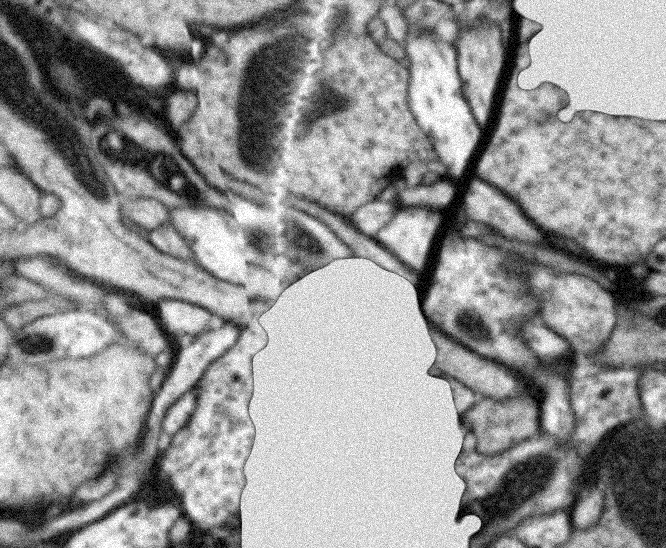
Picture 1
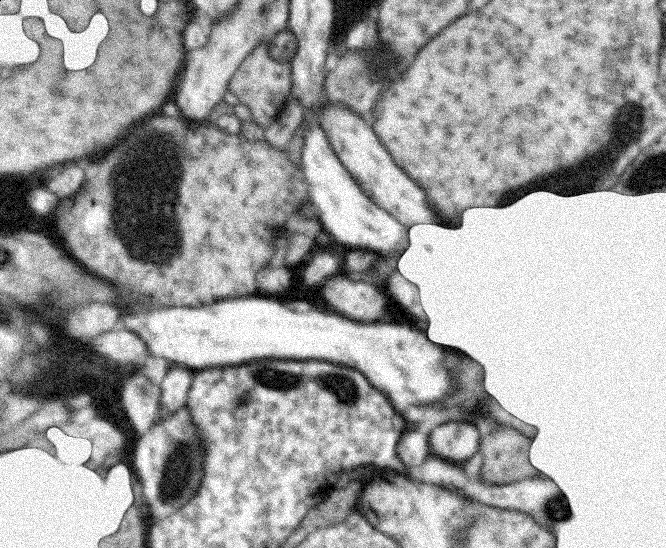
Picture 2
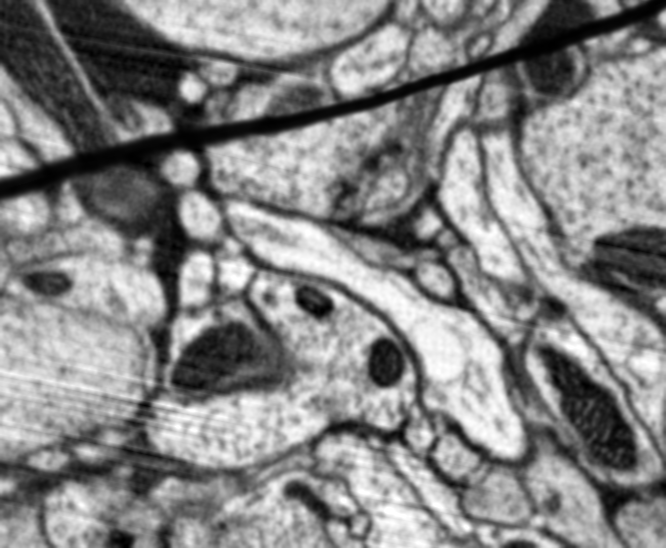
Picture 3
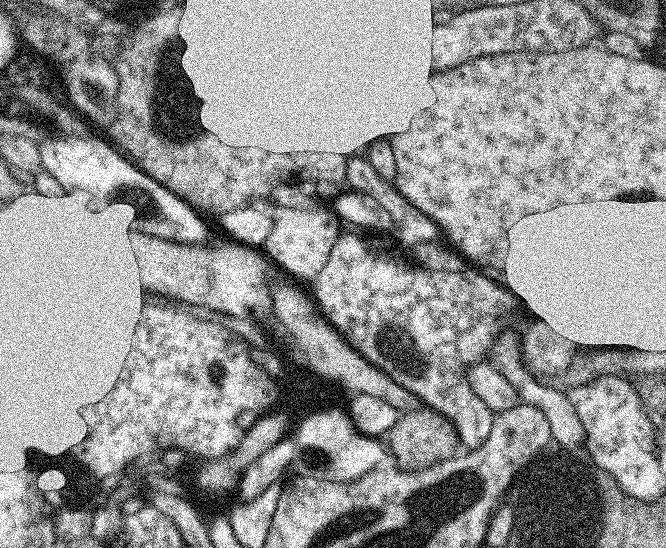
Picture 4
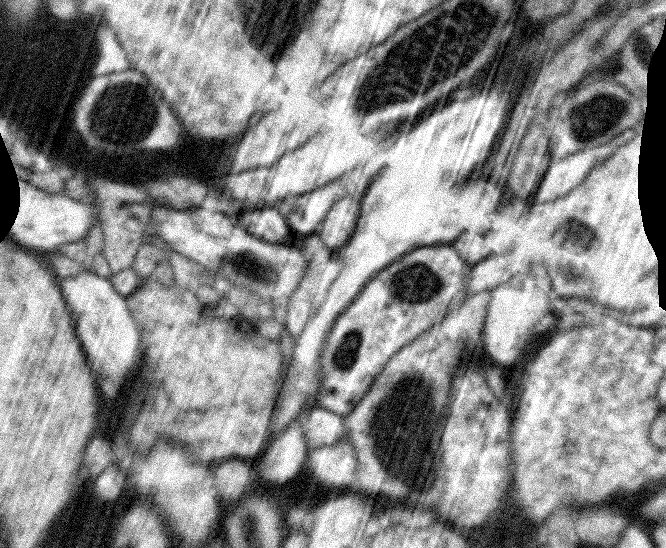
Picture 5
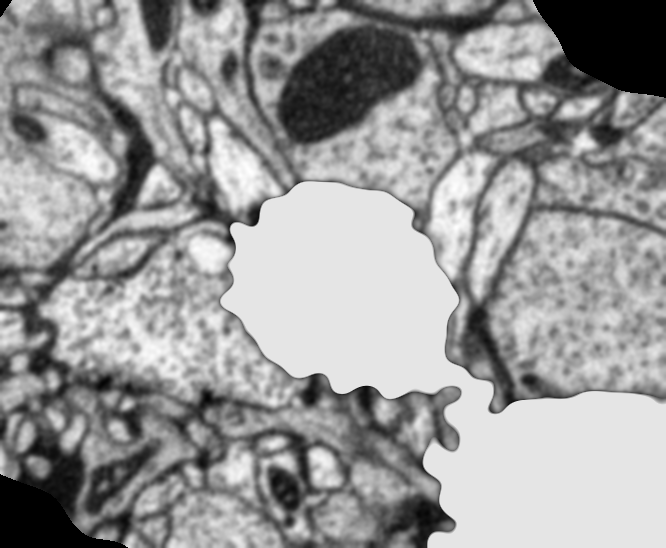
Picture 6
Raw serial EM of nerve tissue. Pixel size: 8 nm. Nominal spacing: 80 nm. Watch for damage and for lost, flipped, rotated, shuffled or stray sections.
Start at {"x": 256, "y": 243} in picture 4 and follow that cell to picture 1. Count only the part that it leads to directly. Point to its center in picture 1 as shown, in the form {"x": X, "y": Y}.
{"x": 367, "y": 220}

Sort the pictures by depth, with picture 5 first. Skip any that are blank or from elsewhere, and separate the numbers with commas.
5, 3, 2, 6, 1, 4

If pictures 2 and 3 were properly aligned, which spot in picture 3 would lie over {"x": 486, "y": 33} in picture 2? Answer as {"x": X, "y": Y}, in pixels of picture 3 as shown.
{"x": 653, "y": 78}

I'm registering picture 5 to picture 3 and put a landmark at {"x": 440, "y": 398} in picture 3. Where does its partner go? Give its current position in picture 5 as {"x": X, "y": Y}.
{"x": 445, "y": 228}

